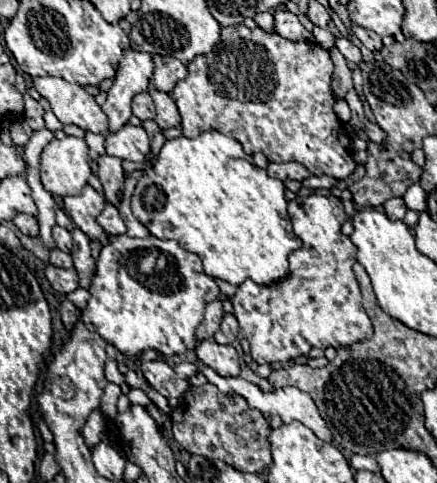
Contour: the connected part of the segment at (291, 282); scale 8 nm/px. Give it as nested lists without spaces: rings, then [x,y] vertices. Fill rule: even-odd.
[[[309,195],[309,197],[295,197],[289,203],[289,217],[293,223],[295,235],[303,241],[301,249],[289,255],[289,273],[285,279],[275,281],[271,285],[257,285],[251,279],[245,279],[237,293],[231,297],[233,315],[239,321],[241,335],[251,345],[251,357],[257,365],[273,365],[273,363],[287,363],[299,355],[307,355],[309,349],[341,349],[349,347],[357,341],[365,341],[373,335],[373,325],[361,305],[361,291],[359,283],[353,275],[353,263],[357,255],[357,247],[353,241],[341,233],[341,225],[347,221],[343,211],[341,199],[327,195]]]

